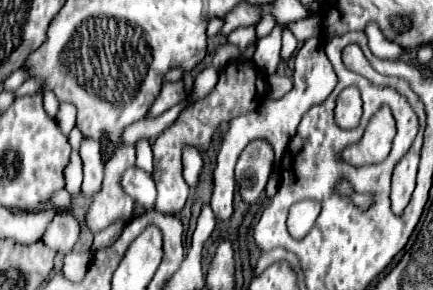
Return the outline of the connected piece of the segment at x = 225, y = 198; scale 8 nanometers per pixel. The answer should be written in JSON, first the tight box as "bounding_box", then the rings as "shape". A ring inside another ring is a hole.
{"bounding_box":[210,37,338,221],"shape":[[[314,37],[310,41],[304,43],[304,47],[296,53],[294,57],[294,73],[292,73],[292,83],[294,87],[278,101],[268,99],[268,103],[262,103],[258,107],[258,111],[250,111],[244,113],[236,119],[230,121],[228,131],[222,135],[222,145],[218,151],[218,159],[216,159],[216,167],[214,167],[214,189],[212,189],[212,197],[210,197],[210,207],[216,215],[216,219],[226,221],[232,215],[232,197],[234,197],[234,165],[238,161],[238,155],[244,151],[244,147],[254,141],[254,139],[266,139],[274,145],[274,153],[276,153],[276,163],[280,163],[286,145],[290,141],[290,133],[296,133],[296,127],[302,119],[302,115],[312,107],[318,105],[322,101],[328,99],[328,95],[334,91],[338,79],[334,75],[334,69],[330,65],[330,61],[326,59],[324,53],[324,39]]]}

